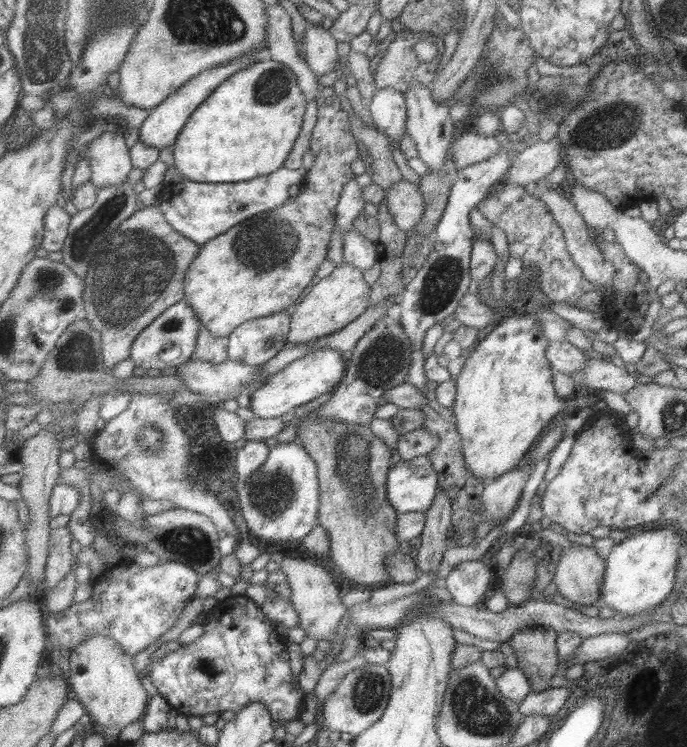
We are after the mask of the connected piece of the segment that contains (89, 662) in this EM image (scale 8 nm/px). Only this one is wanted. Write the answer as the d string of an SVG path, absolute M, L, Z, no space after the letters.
M105 635L94 636L77 647L70 657L72 693L86 706L91 720L105 728L128 728L142 720L150 709L152 698L144 688L143 672L136 670L134 655L128 654L114 639Z

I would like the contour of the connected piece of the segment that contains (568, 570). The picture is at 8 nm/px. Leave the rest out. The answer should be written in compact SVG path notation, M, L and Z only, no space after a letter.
M572 544L562 552L553 581L559 587L560 594L570 603L598 605L605 569L605 559L598 555L593 546Z

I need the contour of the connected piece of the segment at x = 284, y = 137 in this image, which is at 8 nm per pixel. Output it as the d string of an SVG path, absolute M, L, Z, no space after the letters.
M268 57L222 84L217 92L192 116L175 144L177 168L183 177L196 182L244 182L266 176L286 166L300 134L308 110L309 98L302 91L294 69Z

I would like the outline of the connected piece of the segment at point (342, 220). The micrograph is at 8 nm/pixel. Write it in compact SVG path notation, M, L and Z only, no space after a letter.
M352 178L346 184L346 190L338 206L337 224L343 239L355 228L356 220L366 211L366 202L365 188L356 178Z

